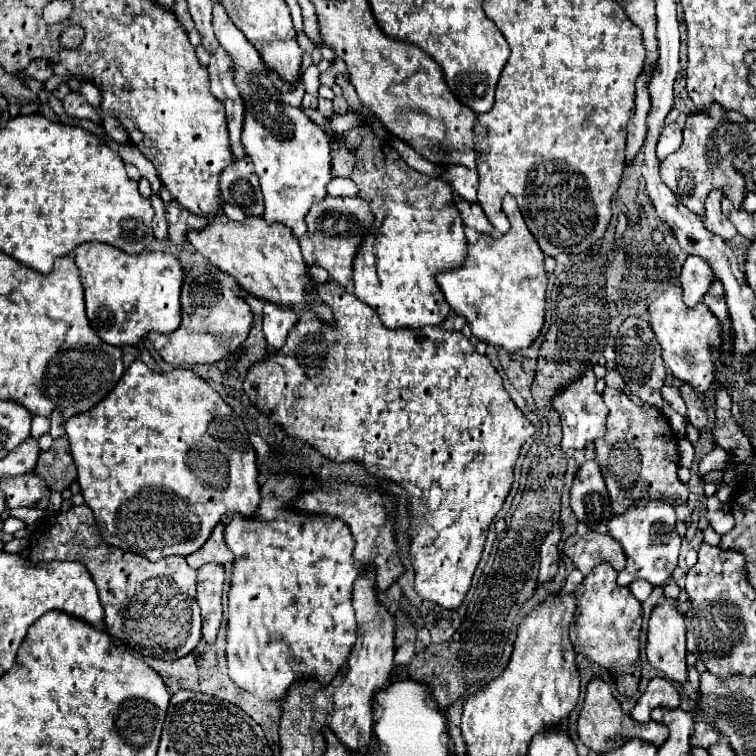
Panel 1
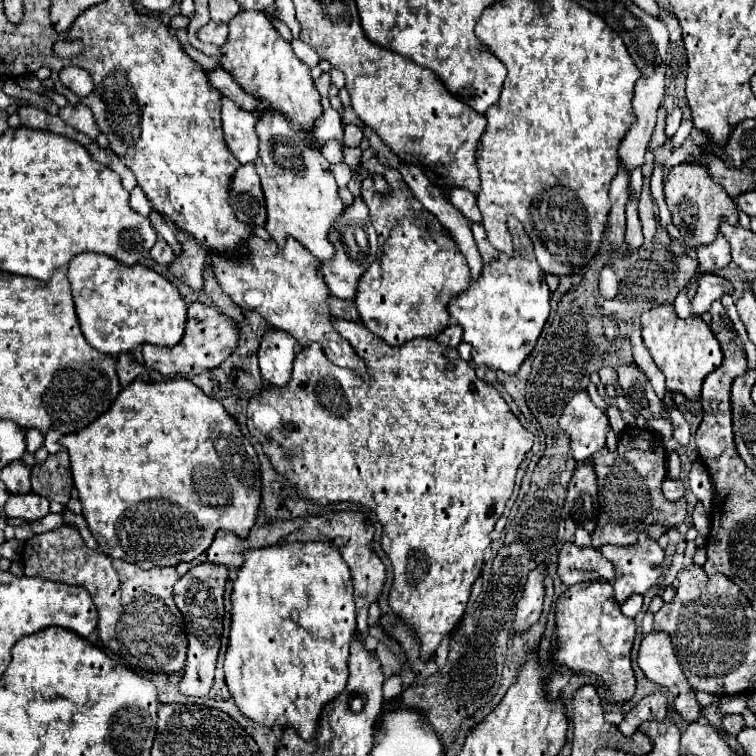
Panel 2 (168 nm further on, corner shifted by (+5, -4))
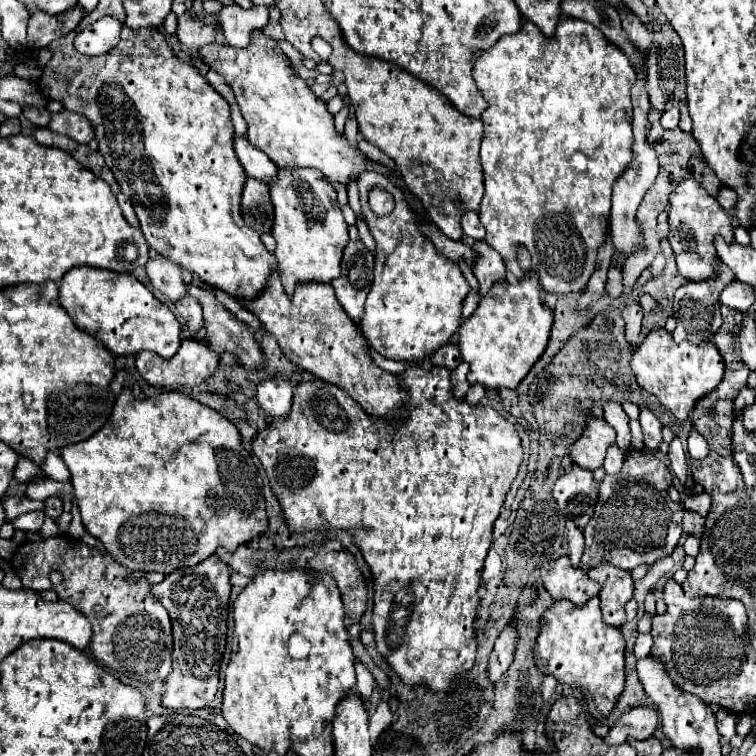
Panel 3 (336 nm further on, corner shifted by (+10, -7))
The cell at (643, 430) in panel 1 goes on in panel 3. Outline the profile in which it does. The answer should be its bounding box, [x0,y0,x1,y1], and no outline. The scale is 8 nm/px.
[582,451,684,569]

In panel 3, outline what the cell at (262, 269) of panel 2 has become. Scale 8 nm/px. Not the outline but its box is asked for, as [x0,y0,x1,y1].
[238,271,406,423]

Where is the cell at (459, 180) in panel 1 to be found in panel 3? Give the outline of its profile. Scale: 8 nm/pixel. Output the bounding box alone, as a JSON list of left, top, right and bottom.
[462,211,484,241]

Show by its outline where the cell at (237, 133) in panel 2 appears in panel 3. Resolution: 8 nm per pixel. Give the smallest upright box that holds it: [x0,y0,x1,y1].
[234,135,276,183]

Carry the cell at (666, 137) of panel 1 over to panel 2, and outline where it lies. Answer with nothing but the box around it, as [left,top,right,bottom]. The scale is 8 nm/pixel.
[665,108,681,138]

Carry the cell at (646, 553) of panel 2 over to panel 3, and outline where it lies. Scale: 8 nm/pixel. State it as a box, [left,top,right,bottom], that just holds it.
[588,563,634,627]

